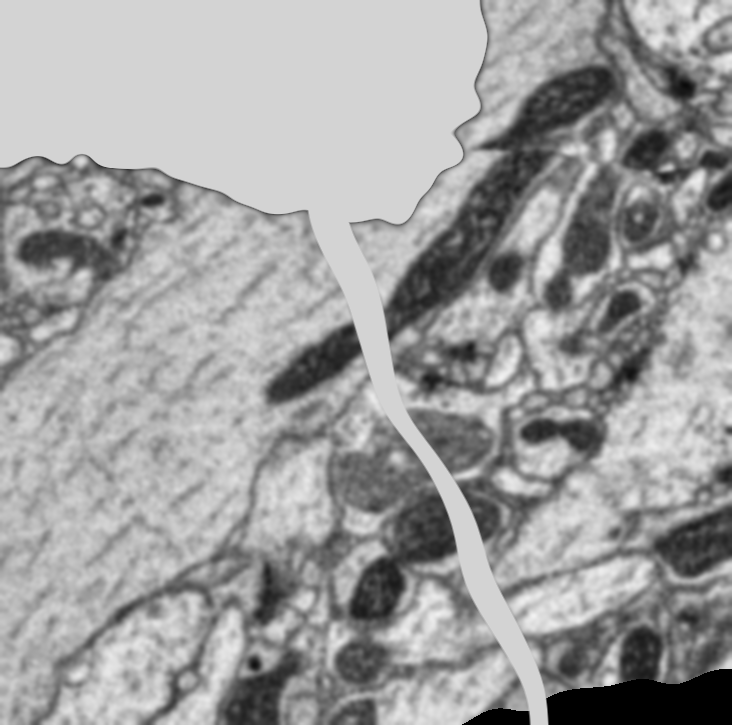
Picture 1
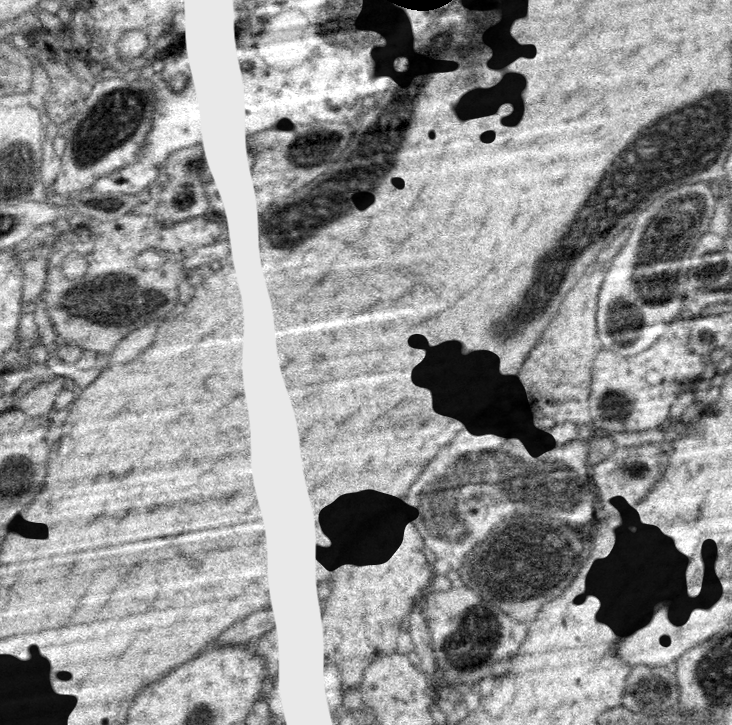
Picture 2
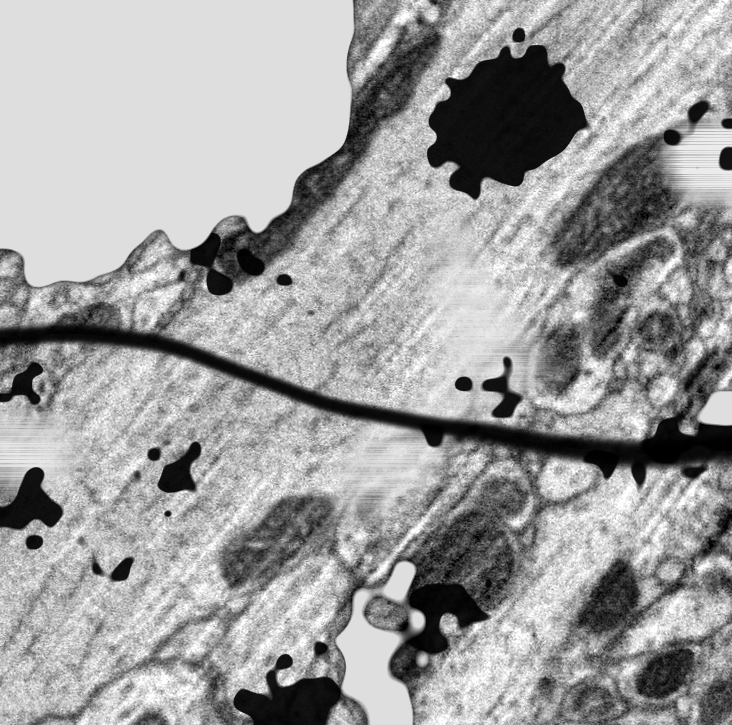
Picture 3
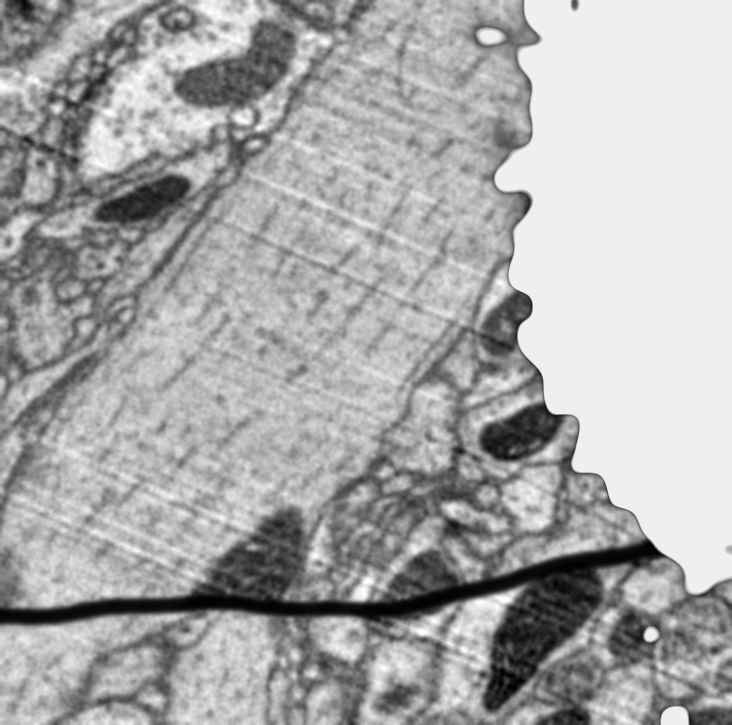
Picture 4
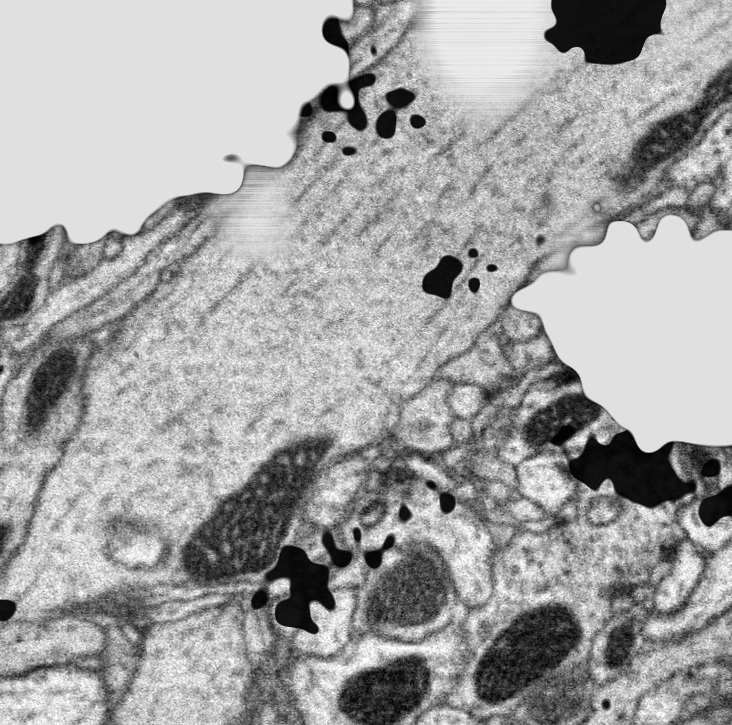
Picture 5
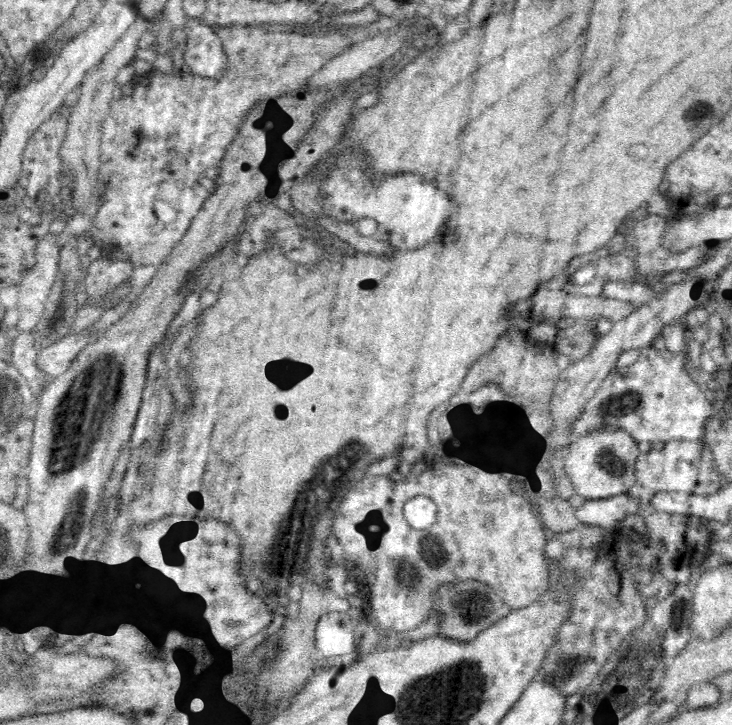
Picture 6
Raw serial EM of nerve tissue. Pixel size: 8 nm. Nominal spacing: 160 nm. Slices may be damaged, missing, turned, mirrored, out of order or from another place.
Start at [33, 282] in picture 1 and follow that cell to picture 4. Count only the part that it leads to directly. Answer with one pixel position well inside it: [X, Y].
[43, 329]

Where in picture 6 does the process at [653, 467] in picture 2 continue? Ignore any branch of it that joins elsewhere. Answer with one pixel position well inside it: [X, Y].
[601, 465]

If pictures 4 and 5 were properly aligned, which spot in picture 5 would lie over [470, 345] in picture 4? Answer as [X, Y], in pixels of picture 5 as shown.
[499, 331]

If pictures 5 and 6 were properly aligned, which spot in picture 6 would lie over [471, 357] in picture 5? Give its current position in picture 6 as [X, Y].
[506, 359]

